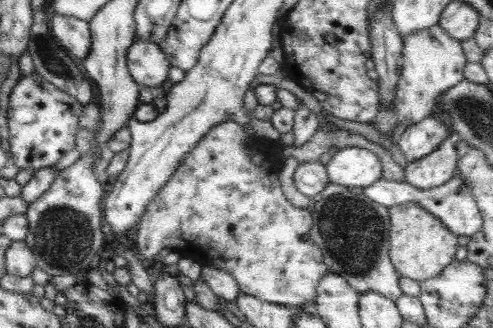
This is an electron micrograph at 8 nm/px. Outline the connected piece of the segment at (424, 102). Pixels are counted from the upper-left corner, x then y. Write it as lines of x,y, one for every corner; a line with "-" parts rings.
439,25
404,37
400,62
402,71
392,99
396,126
414,124
430,116
437,108
438,96
464,80
463,71
467,64
461,43
448,36

